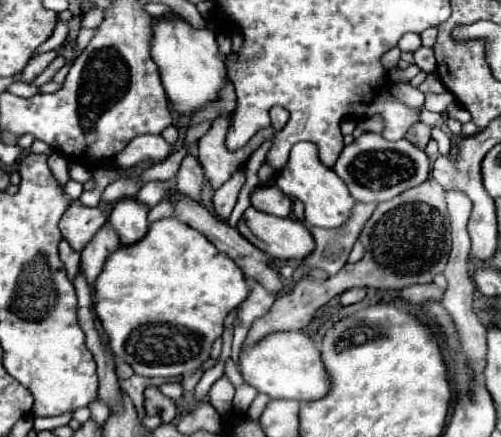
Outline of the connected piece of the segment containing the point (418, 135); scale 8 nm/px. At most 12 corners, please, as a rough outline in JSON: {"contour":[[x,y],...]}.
{"contour":[[416,122],[406,132],[406,138],[420,150],[430,140],[432,126]]}

